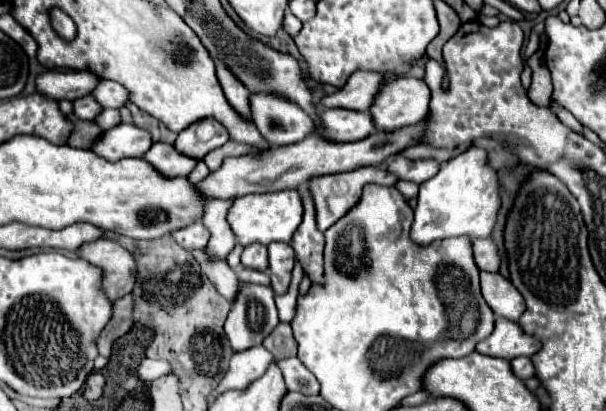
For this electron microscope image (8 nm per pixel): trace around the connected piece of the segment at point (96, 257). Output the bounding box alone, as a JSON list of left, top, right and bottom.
[79,238,137,302]

